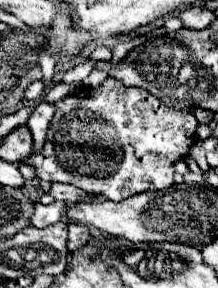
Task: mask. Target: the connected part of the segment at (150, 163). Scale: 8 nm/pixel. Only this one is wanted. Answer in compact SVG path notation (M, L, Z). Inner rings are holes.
M107 77L99 87L83 87L55 103L55 115L43 151L31 153L25 163L37 169L39 179L71 183L87 193L103 195L111 201L123 201L143 191L167 189L173 183L171 165L189 153L189 147L195 141L195 129L197 119L193 113L175 111L163 105L155 95L137 87L125 87Z

